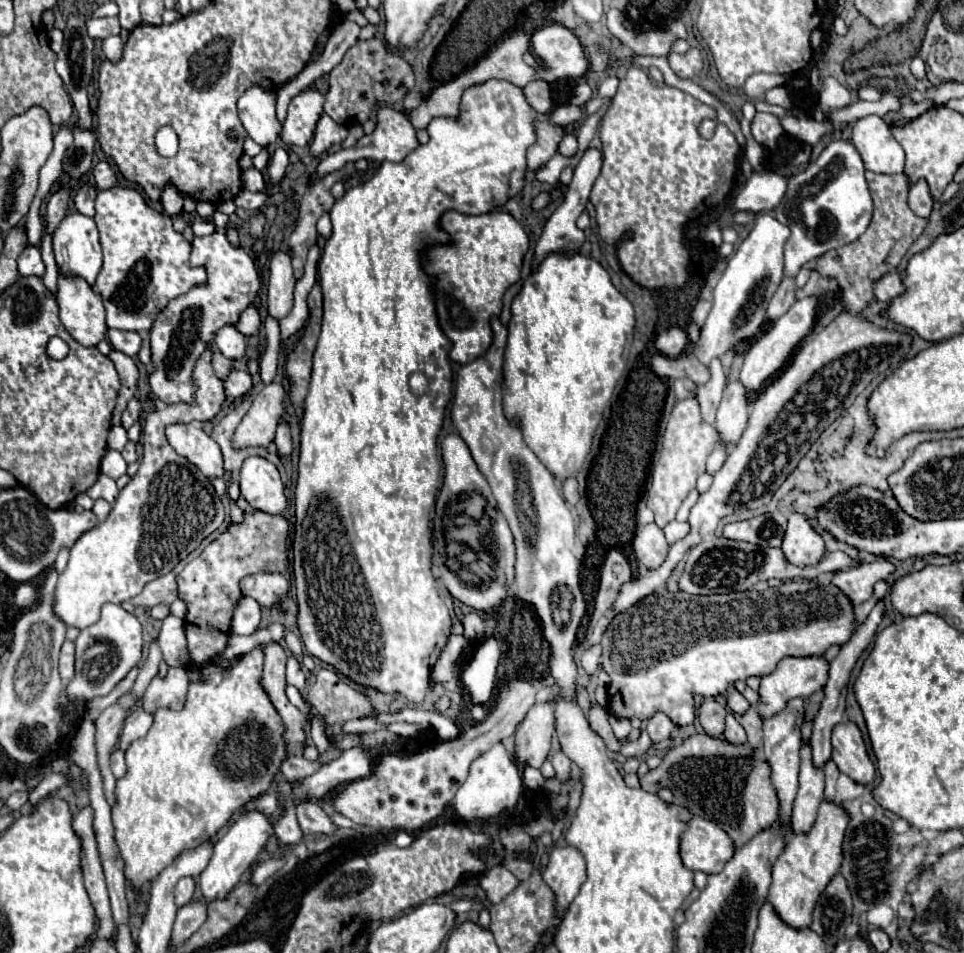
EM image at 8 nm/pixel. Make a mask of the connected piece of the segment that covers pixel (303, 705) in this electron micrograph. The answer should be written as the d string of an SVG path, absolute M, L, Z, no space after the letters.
M288 685L288 687L286 687L286 695L288 695L288 699L290 699L290 703L292 703L294 707L298 707L298 709L302 709L302 713L306 713L308 719L314 719L312 711L310 711L310 705L302 699L302 695L300 695L300 691L298 691L296 687Z

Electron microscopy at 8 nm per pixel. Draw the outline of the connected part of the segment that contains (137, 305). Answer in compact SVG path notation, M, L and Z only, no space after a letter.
M134 187L98 191L94 221L104 253L104 265L94 291L106 307L108 327L148 331L170 299L186 293L194 285L206 283L206 271L188 265L190 243L182 233L172 229L172 219L150 207Z

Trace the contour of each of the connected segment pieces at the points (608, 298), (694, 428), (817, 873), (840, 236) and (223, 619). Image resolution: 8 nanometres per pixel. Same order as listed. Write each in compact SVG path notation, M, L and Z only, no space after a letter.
M552 253L522 283L522 291L516 295L516 299L512 303L512 321L510 321L508 329L510 329L510 335L508 335L508 347L506 347L504 385L502 385L502 391L504 391L504 415L510 421L510 425L518 425L522 429L526 445L536 453L536 457L544 463L544 467L552 473L552 477L562 483L562 481L578 475L578 469L582 467L582 461L586 459L586 453L590 453L590 441L594 437L594 429L598 427L598 421L602 419L604 407L608 405L608 401L612 397L614 385L618 383L618 377L624 371L626 363L624 363L622 353L624 353L624 345L626 345L626 339L628 339L628 331L634 329L632 303L622 293L616 291L616 287L612 285L608 273L604 271L604 267L598 261L594 261L590 257L584 257L580 253L576 253L576 255L556 255L556 253Z
M686 399L674 405L664 433L664 447L656 467L652 469L652 481L648 487L648 507L656 515L658 527L666 527L666 523L674 519L686 495L696 487L696 479L704 473L706 459L714 451L716 441L716 429L712 425L702 423L700 405L696 399Z
M822 801L814 829L808 835L794 835L794 839L784 847L784 853L774 863L772 885L766 901L774 907L774 913L778 913L778 917L792 929L804 929L812 925L812 911L820 893L840 869L846 825L846 811L838 803Z
M834 139L822 151L822 155L814 163L808 165L806 171L790 177L788 191L786 191L782 203L774 209L774 213L776 213L776 219L790 229L790 237L786 239L786 249L784 249L784 277L796 277L800 267L806 261L818 259L826 251L848 245L854 239L858 239L866 231L866 227L872 219L872 197L870 197L870 191L868 191L868 185L864 179L862 159L860 159L858 151L854 149L854 145L850 141Z
M262 511L246 513L244 523L230 525L216 541L212 541L196 559L192 559L176 577L178 595L188 605L186 637L190 649L190 665L204 667L210 657L220 653L230 633L230 617L234 603L240 599L238 581L252 573L284 573L288 563L286 553L288 521L282 515Z

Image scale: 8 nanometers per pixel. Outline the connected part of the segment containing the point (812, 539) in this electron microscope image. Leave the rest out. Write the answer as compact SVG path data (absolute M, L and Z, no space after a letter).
M790 515L786 535L782 539L782 553L786 561L798 567L816 565L824 555L824 541L810 527L808 519L802 515Z

